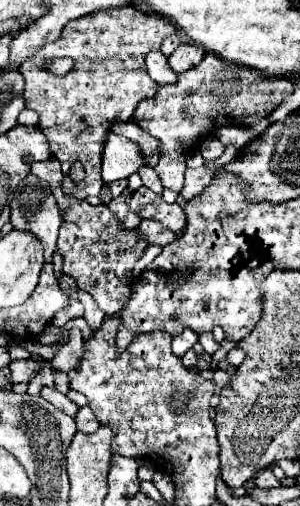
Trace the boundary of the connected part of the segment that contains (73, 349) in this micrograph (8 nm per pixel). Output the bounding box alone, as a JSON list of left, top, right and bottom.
[48,329,84,371]

